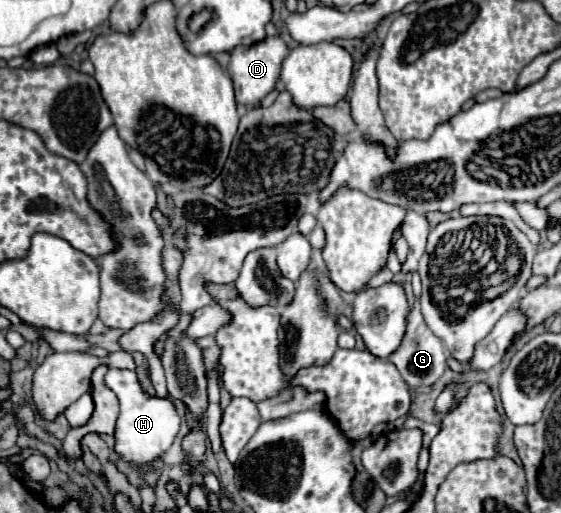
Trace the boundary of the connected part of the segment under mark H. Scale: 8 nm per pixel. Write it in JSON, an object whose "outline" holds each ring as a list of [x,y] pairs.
{"outline":[[[108,369],[104,385],[108,385],[108,389],[112,389],[120,401],[120,415],[114,429],[114,451],[120,455],[122,461],[136,467],[144,477],[152,469],[152,463],[166,453],[166,449],[178,435],[180,417],[176,413],[176,407],[170,399],[158,399],[146,395],[134,371]]]}

